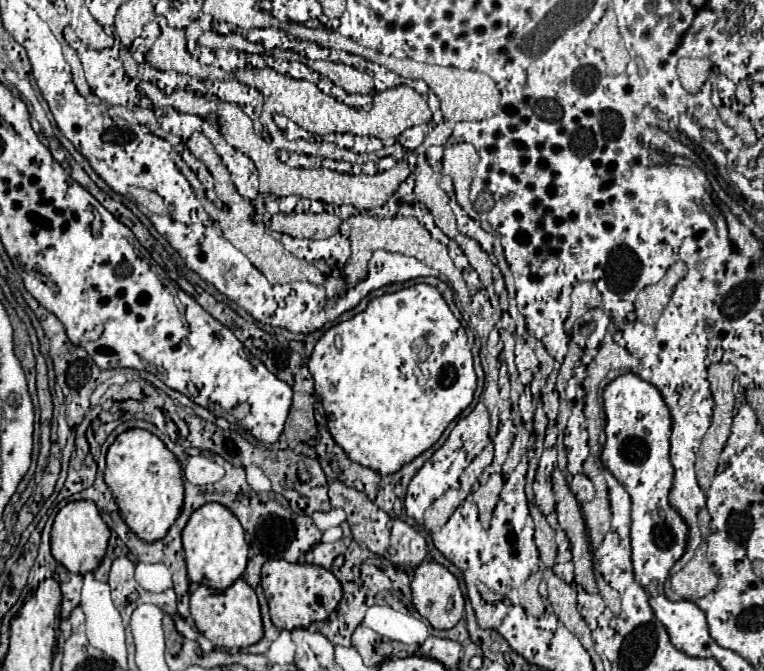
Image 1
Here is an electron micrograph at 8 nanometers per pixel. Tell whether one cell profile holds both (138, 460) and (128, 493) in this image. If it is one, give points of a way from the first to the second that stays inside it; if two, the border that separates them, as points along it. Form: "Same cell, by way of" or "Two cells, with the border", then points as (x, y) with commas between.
Same cell, by way of (136, 477)

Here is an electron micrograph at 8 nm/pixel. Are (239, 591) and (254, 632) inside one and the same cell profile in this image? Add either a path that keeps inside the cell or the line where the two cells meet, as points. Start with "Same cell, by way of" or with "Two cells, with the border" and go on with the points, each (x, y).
Same cell, by way of (251, 627)

